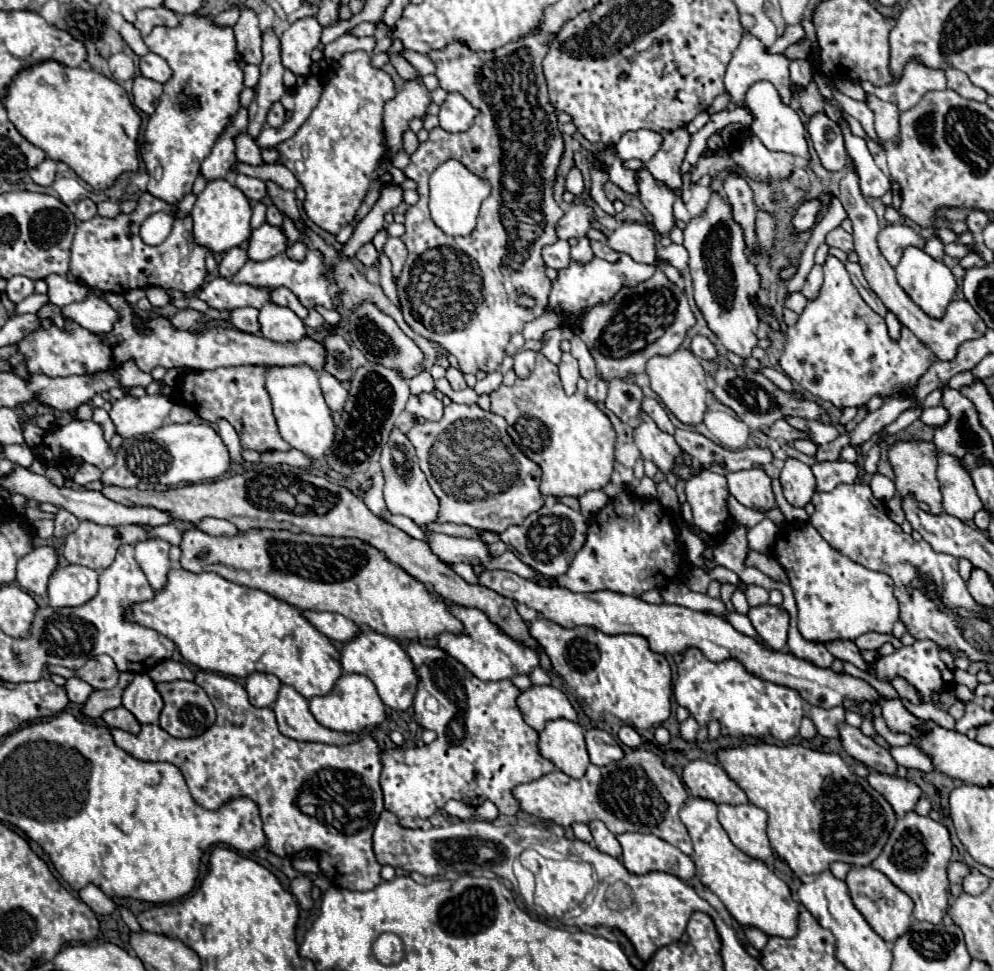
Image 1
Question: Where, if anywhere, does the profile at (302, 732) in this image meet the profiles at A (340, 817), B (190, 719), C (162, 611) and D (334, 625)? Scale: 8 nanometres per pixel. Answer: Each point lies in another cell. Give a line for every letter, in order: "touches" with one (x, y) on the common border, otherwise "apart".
A: touches (307, 741)
B: apart
C: touches (296, 691)
D: apart

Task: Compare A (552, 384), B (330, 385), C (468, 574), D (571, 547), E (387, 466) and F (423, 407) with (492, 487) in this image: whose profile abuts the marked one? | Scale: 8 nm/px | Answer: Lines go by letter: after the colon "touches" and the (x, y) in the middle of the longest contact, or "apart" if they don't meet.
A: touches (520, 450)
B: apart
C: apart
D: touches (522, 522)
E: touches (424, 474)
F: touches (439, 419)

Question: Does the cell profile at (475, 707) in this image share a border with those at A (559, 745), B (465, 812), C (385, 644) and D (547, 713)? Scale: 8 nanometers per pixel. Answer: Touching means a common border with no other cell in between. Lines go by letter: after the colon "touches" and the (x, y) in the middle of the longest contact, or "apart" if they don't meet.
A: touches (542, 754)
B: touches (460, 801)
C: touches (416, 673)
D: touches (522, 716)

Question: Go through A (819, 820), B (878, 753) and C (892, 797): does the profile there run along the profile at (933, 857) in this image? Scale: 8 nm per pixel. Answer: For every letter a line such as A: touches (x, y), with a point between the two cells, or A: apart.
A: touches (886, 841)
B: apart
C: touches (904, 814)

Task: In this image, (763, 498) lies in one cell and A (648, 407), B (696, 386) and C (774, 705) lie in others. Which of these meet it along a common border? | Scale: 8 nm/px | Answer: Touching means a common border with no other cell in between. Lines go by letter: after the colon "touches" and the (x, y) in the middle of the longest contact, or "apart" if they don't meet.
A: apart
B: apart
C: apart

